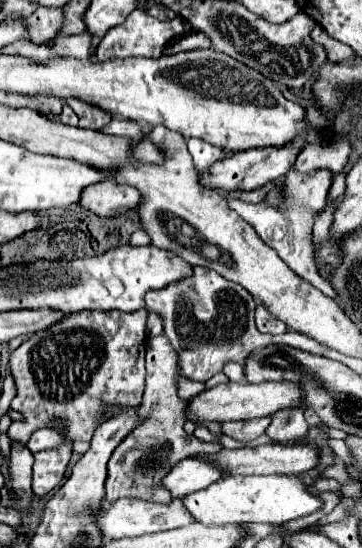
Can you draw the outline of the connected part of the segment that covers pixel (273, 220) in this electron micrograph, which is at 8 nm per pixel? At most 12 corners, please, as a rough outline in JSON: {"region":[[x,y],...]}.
{"region":[[289,170],[281,202],[229,198],[259,238],[301,278],[337,300],[311,268],[313,222],[329,172]]}

